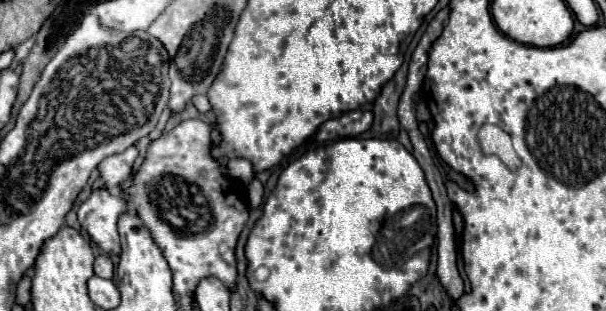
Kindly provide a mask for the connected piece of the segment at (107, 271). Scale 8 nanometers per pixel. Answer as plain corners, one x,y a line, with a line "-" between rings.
97,255
95,263
93,263
93,269
95,269
97,277
103,277
103,279
113,277
113,263
111,263
111,259
107,255

